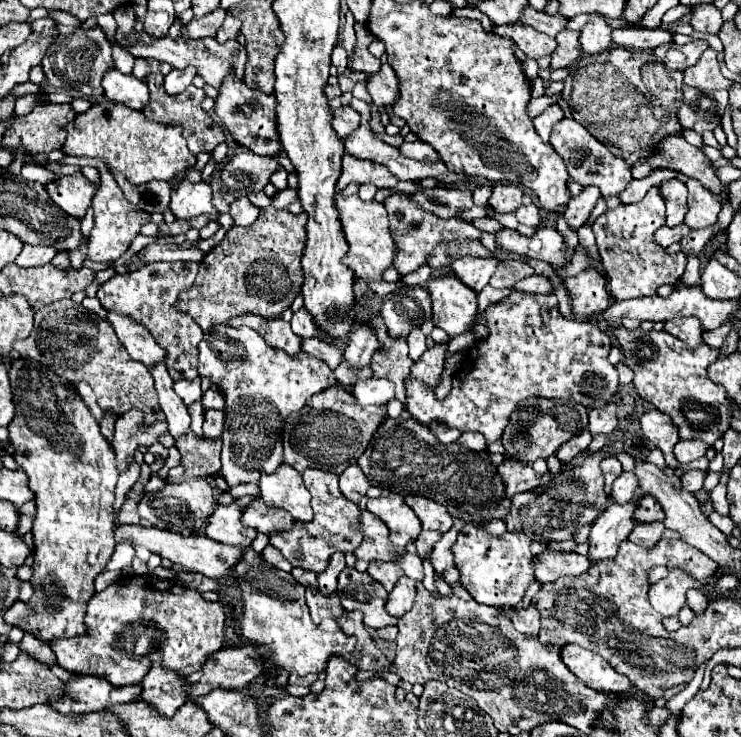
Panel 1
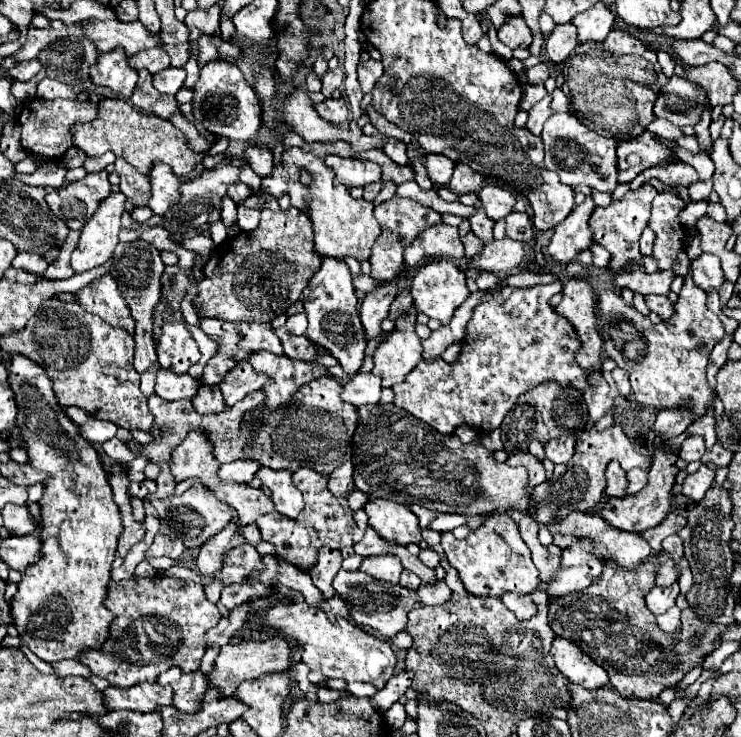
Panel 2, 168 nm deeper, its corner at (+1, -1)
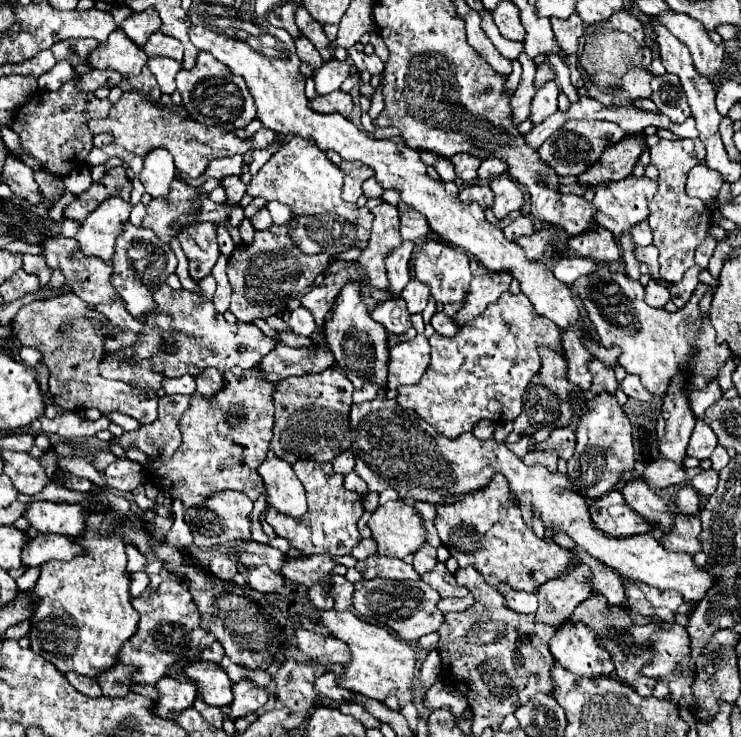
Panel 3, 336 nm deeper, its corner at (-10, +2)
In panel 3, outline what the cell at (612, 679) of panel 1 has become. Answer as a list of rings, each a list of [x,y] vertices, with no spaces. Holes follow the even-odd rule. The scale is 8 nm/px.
[[[566,620],[548,642],[550,654],[558,664],[578,676],[608,676],[614,672],[610,654],[598,644],[596,632],[584,622]]]

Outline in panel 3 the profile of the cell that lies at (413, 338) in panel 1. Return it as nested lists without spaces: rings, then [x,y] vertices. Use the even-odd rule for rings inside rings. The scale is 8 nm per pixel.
[[[412,278],[412,280],[410,280],[410,284],[404,288],[404,294],[402,294],[402,298],[406,300],[406,304],[408,304],[408,310],[410,310],[412,314],[416,314],[416,312],[422,312],[422,310],[426,308],[426,302],[428,302],[428,298],[430,298],[430,288],[428,288],[426,284],[418,282],[416,278]]]

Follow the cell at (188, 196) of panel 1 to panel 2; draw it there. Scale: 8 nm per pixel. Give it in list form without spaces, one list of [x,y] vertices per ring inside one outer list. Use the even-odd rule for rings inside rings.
[[[161,161],[153,165],[153,171],[149,175],[151,181],[151,199],[149,199],[149,209],[155,215],[167,215],[169,209],[179,205],[181,199],[181,177],[173,173],[173,169]]]

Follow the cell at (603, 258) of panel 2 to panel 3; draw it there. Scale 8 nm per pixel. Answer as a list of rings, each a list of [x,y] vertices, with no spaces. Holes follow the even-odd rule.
[[[636,246],[636,258],[648,266],[652,280],[660,280],[658,274],[658,252],[654,246]]]

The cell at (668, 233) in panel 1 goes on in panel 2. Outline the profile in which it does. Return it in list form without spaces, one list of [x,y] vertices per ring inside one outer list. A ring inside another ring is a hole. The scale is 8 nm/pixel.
[[[647,227],[639,239],[639,245],[641,245],[641,253],[643,255],[651,255],[653,251],[653,243],[655,243],[655,233],[651,227]]]

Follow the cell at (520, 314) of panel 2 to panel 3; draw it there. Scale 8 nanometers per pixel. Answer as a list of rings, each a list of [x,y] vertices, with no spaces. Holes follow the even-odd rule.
[[[504,292],[496,304],[490,304],[452,338],[432,336],[432,366],[428,366],[418,384],[398,388],[398,404],[414,410],[448,438],[472,432],[474,424],[484,418],[498,424],[512,422],[522,412],[526,384],[540,370],[540,346],[562,352],[556,324],[538,316],[522,292],[516,296]]]

